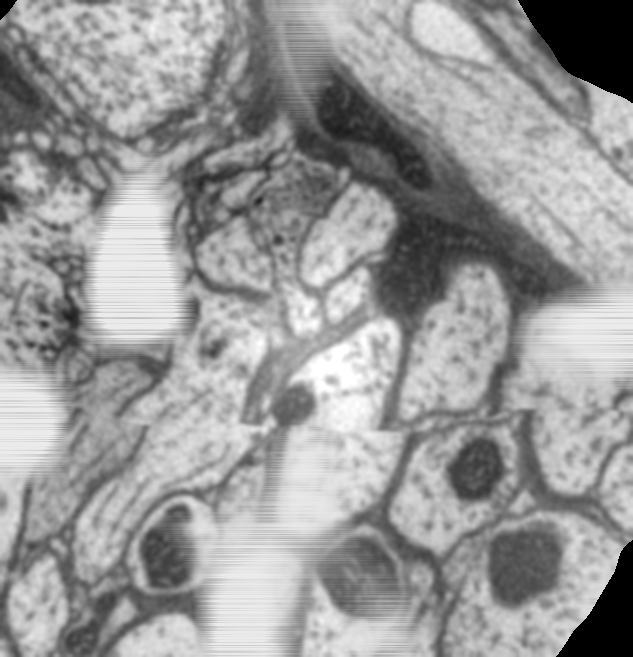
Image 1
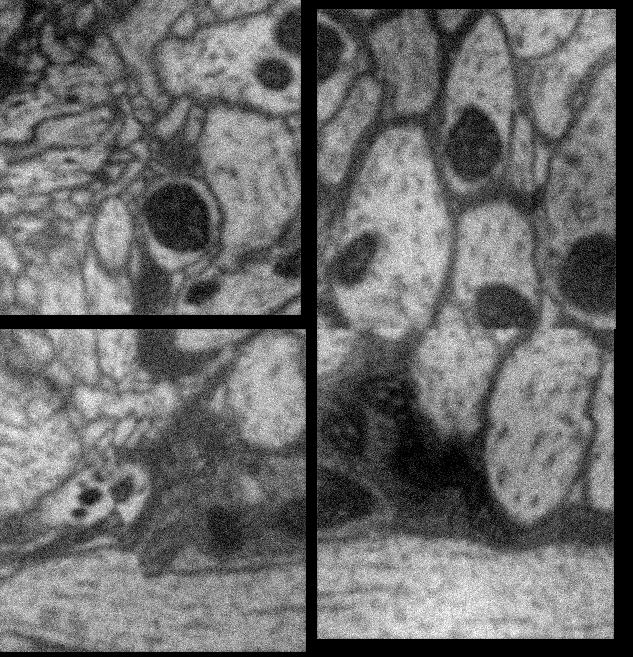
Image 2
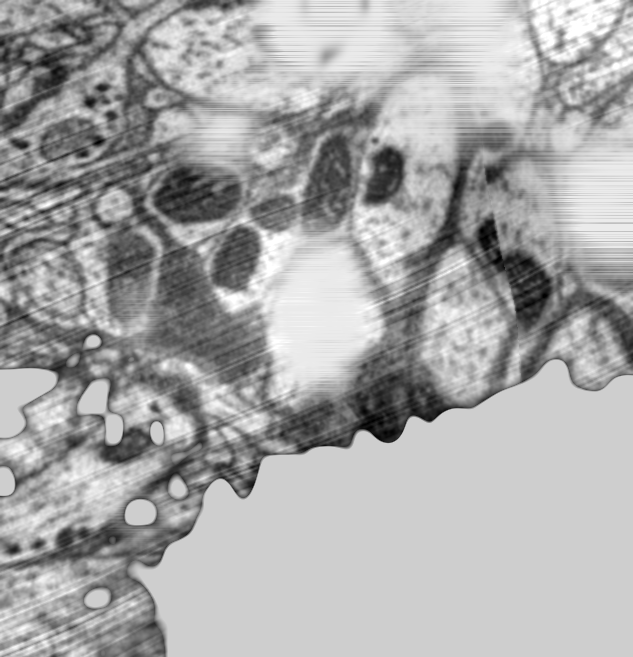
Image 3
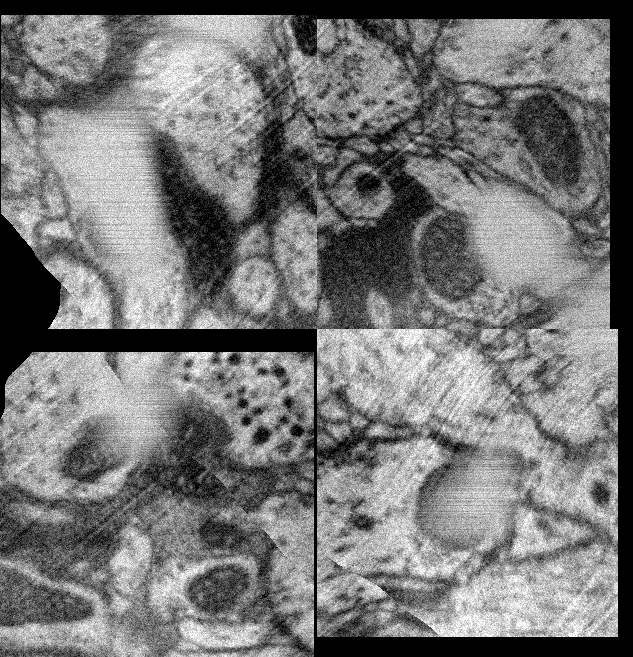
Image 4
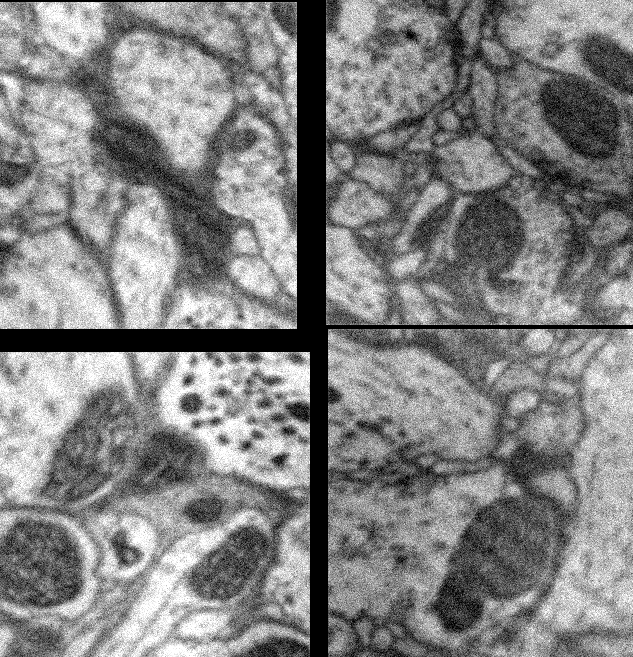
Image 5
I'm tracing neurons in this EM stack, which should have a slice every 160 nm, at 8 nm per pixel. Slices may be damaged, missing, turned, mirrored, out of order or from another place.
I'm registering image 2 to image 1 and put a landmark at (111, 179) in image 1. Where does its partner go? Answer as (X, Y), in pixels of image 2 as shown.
(67, 359)

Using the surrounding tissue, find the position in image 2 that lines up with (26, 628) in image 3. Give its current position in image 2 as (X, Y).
(48, 606)

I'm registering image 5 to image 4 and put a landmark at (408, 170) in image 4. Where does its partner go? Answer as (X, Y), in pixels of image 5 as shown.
(441, 175)

